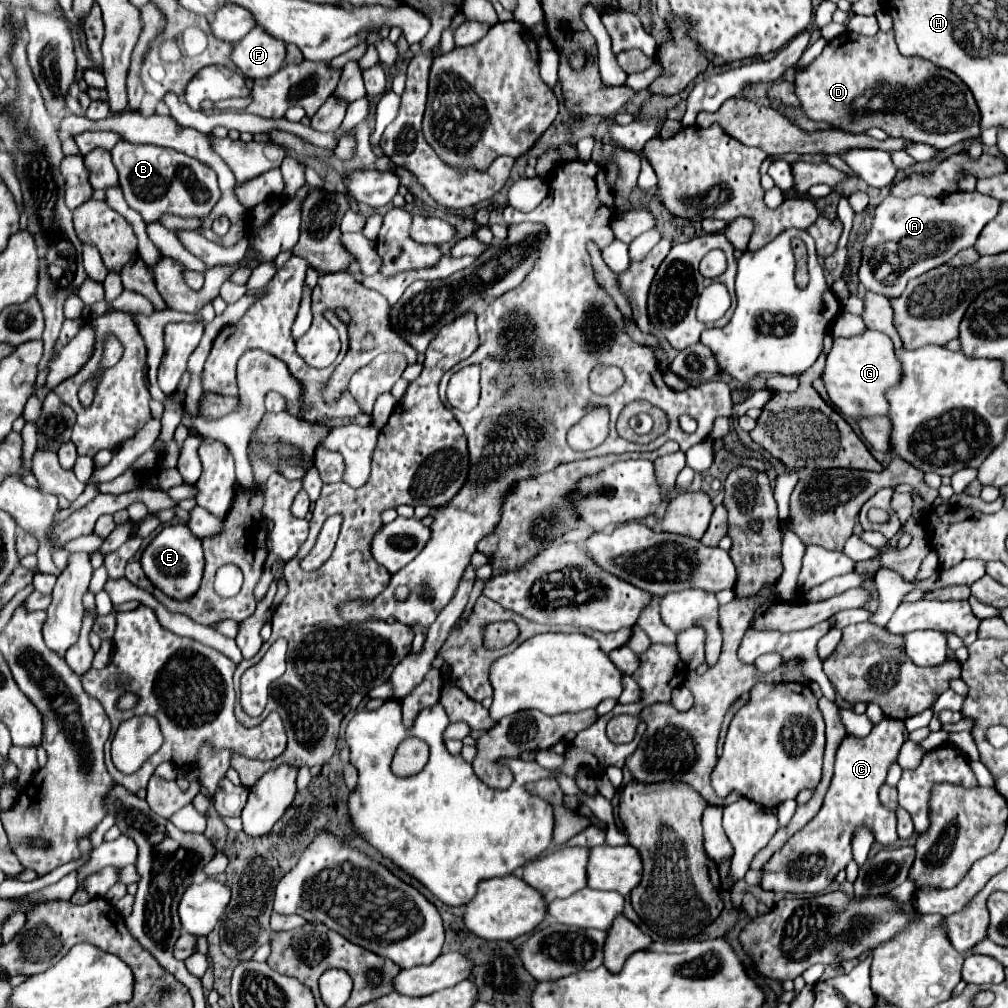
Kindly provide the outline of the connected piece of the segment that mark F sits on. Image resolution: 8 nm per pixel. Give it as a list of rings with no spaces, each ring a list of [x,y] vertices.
[[[254,27],[234,45],[230,59],[250,79],[270,77],[284,63],[284,43],[264,33],[264,29]]]

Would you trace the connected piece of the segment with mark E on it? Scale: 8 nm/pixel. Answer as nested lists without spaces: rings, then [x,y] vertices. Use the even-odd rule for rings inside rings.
[[[168,525],[144,549],[140,563],[152,585],[156,585],[162,593],[166,593],[176,601],[186,601],[188,597],[196,595],[202,581],[204,573],[202,541],[194,537],[186,525]]]

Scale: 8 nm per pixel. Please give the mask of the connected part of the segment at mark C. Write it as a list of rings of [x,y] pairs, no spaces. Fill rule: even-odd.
[[[882,719],[868,737],[856,739],[852,735],[844,737],[838,753],[836,753],[836,769],[830,783],[830,789],[824,797],[824,805],[818,811],[818,817],[814,817],[810,823],[804,825],[804,829],[796,831],[786,845],[776,851],[764,869],[764,881],[760,881],[760,887],[764,891],[774,893],[822,893],[836,873],[848,865],[852,859],[852,847],[850,847],[850,835],[854,827],[866,825],[874,831],[876,841],[882,845],[892,845],[896,835],[896,815],[886,809],[878,799],[878,789],[886,781],[888,767],[892,761],[896,761],[898,751],[904,743],[904,721],[894,719]]]

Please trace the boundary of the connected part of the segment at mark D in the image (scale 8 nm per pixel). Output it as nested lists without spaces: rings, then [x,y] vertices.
[[[846,31],[832,39],[804,71],[796,73],[794,87],[802,101],[802,111],[812,121],[824,121],[834,129],[850,133],[864,133],[870,127],[880,127],[888,137],[902,137],[906,141],[926,143],[938,149],[948,149],[980,133],[980,111],[964,81],[952,71],[940,69],[922,57],[904,57],[896,47],[892,31],[878,31],[872,37]]]

